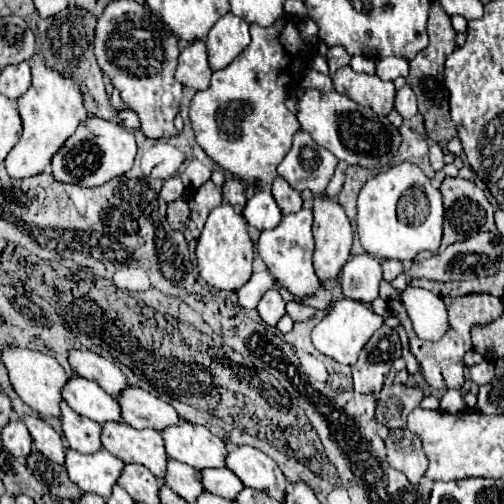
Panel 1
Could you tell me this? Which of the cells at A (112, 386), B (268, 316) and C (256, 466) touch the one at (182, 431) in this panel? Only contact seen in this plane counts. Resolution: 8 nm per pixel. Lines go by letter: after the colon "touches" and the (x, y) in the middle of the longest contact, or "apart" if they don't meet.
A: apart
B: apart
C: touches (225, 456)

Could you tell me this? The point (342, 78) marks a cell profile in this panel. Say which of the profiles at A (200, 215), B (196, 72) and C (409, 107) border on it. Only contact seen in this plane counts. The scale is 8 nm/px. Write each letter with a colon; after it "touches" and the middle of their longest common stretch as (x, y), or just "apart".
A: apart
B: apart
C: touches (394, 99)

